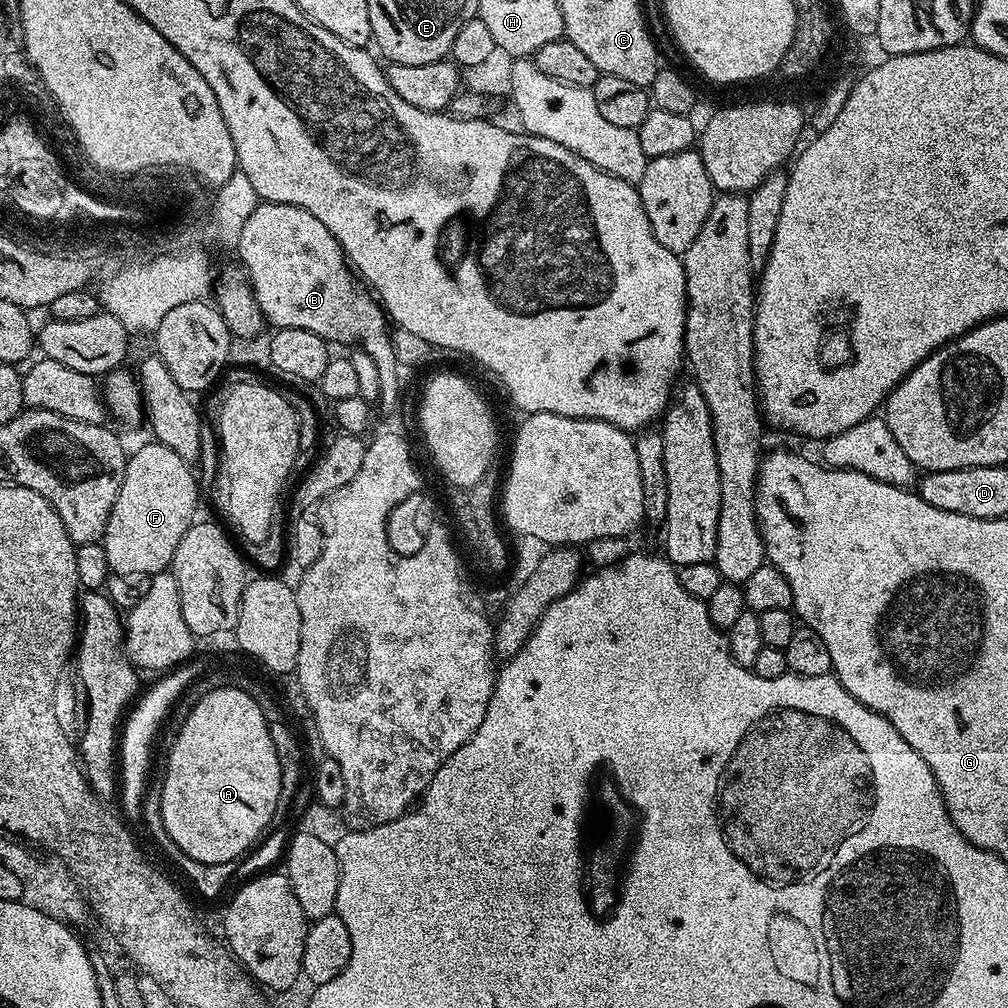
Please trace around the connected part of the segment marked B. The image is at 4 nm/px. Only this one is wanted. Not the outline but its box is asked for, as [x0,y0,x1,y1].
[234,202,401,416]

